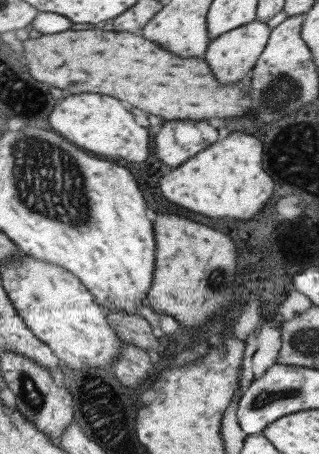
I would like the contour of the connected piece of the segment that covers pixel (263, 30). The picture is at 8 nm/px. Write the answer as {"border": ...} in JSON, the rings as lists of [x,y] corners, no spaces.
{"border":[[[254,19],[246,24],[242,24],[228,32],[224,32],[214,38],[210,38],[204,51],[204,60],[210,64],[214,76],[220,82],[232,82],[232,80],[241,80],[248,70],[250,70],[257,61],[268,40],[270,30],[265,22]]]}

